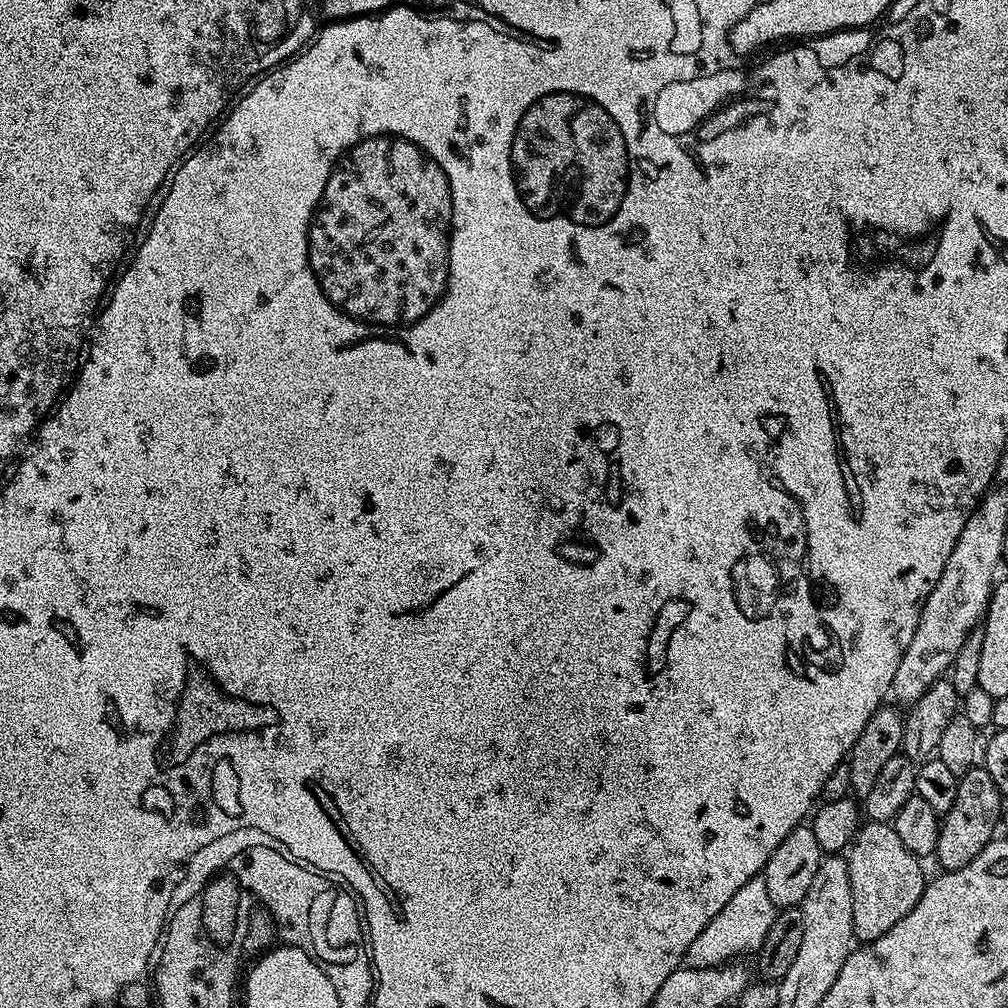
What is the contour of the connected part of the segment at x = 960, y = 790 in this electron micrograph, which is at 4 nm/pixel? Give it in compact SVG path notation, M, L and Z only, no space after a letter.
M973 766L966 774L959 776L954 794L954 806L942 818L940 837L936 847L935 859L940 859L940 868L961 868L966 866L997 835L995 824L1000 816L1002 797L998 786L986 774L983 766Z

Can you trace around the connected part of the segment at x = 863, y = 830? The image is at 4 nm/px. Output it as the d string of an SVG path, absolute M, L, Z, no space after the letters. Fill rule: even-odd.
M882 820L861 823L846 849L846 859L852 899L852 935L857 941L867 942L889 932L914 910L924 893L926 875L920 869L921 861L902 846L891 823Z

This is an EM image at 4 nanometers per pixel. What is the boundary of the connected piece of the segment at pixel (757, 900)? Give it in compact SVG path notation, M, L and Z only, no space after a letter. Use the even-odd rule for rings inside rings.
M763 875L755 876L734 894L734 898L730 898L730 902L726 902L726 906L722 906L722 910L718 910L718 914L714 914L714 918L710 918L710 922L706 922L702 934L690 942L687 967L716 968L720 964L729 963L733 958L740 958L743 952L750 954L759 950L777 911L774 902L770 902Z

